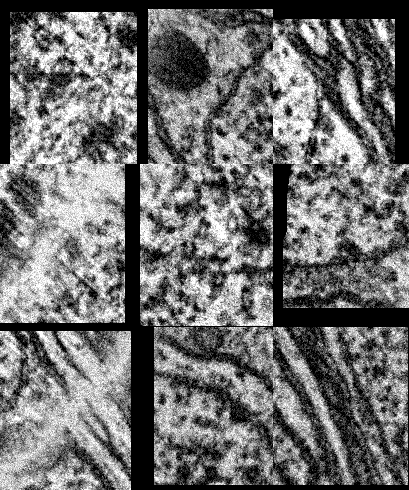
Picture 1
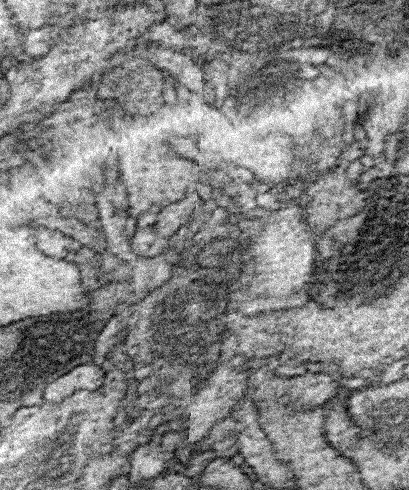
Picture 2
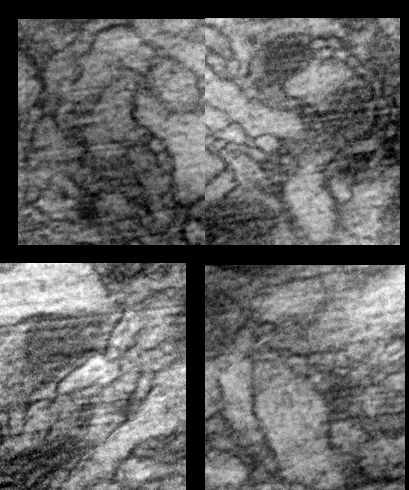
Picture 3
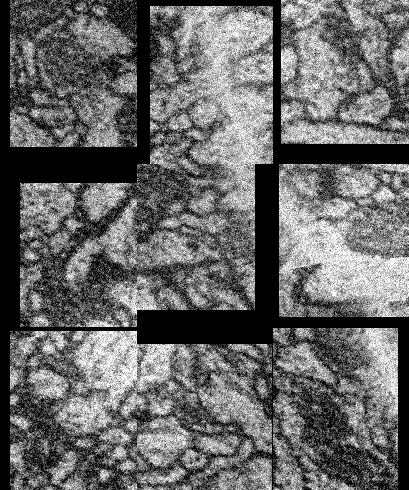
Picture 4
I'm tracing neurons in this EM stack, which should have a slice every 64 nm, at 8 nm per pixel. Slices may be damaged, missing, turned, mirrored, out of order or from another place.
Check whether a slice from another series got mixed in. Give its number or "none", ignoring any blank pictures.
1

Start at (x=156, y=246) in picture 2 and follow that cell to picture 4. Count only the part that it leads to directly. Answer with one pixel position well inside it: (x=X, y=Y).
(x=206, y=204)

